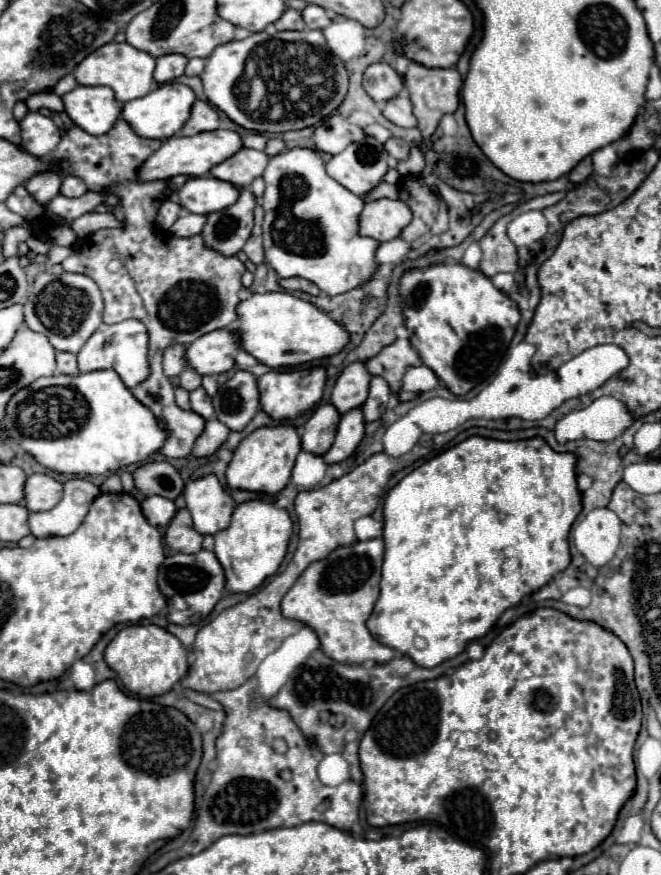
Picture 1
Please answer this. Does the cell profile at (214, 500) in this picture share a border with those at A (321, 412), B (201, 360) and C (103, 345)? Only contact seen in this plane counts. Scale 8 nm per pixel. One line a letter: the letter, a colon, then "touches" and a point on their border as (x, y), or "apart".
A: apart
B: apart
C: apart

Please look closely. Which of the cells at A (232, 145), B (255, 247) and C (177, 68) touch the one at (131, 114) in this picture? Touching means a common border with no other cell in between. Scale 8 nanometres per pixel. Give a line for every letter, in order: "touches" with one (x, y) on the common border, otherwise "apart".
A: touches (168, 137)
B: apart
C: touches (165, 82)

